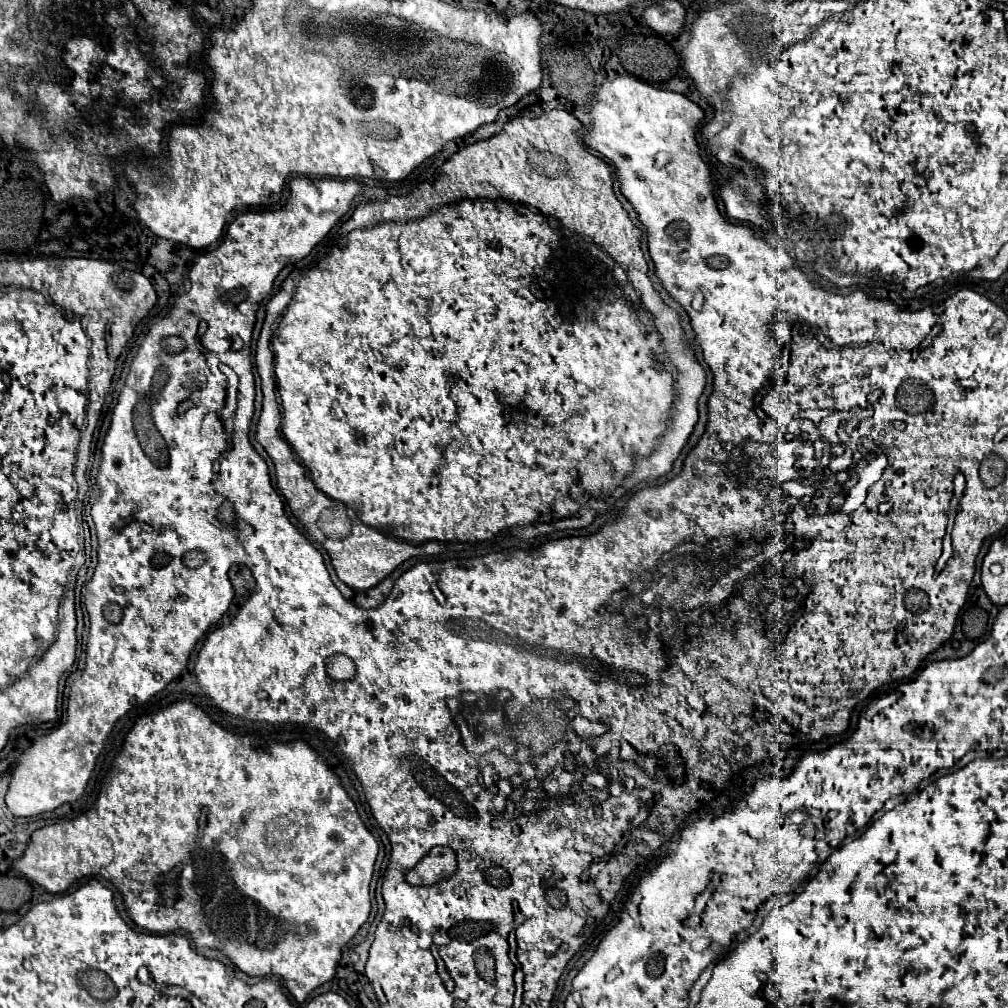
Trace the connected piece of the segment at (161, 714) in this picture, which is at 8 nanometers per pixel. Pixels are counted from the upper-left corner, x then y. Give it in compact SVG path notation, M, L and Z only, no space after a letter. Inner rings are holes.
M187 699L177 701L165 709L159 709L151 715L137 719L135 725L129 729L129 733L125 735L123 749L115 757L115 769L109 771L109 775L105 777L95 805L71 821L47 825L47 827L33 831L27 849L23 851L21 859L15 859L11 863L11 869L17 871L21 877L25 877L29 883L43 887L49 893L63 893L75 881L84 877L91 875L92 877L103 877L103 879L111 881L121 891L127 915L133 919L133 923L137 927L143 927L153 933L169 933L169 931L177 931L177 929L187 931L197 947L217 949L221 953L225 953L229 957L229 961L237 969L241 969L243 973L247 973L251 977L273 975L273 977L283 979L289 993L299 1003L303 1003L315 987L319 987L335 977L335 969L341 959L341 947L369 919L369 913L371 913L369 883L371 883L371 875L373 875L373 863L377 857L377 841L371 835L371 831L365 827L361 817L357 815L355 803L345 793L339 777L329 769L327 761L317 751L313 751L307 743L303 743L301 740L290 743L271 741L266 748L257 749L251 745L251 739L253 739L251 735L235 735L235 733L223 729L221 725L211 721L211 717L203 709L199 709L195 703L191 703ZM217 765L243 765L243 767L221 769L221 775L219 775ZM201 815L206 815L207 818L204 828L199 827Z

